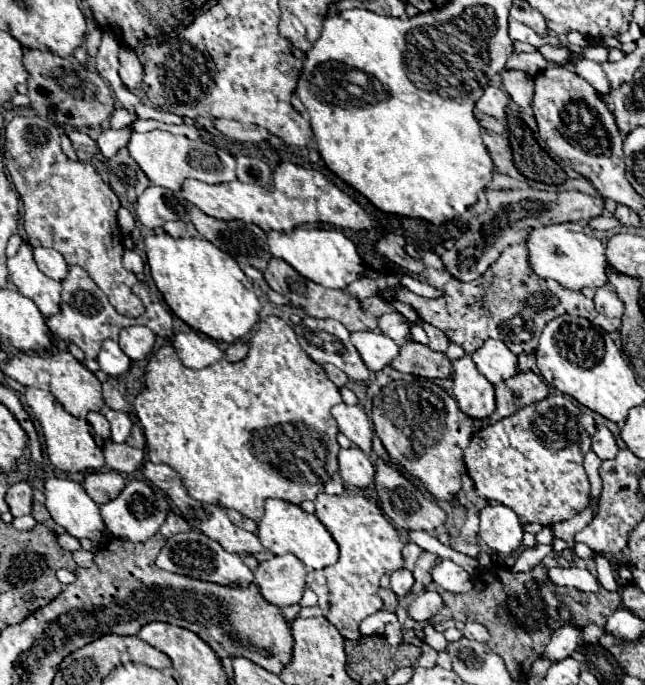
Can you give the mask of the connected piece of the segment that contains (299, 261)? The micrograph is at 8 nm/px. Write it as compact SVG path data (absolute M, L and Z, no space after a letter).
M298 227L290 233L272 231L268 233L268 245L274 257L284 259L302 277L328 289L344 289L362 275L362 257L358 255L356 245L342 231L335 228Z

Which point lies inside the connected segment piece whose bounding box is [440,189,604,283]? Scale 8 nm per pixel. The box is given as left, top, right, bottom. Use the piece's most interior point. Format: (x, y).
(512, 213)

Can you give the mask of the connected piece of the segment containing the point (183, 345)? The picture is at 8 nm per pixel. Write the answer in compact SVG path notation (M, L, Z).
M178 333L172 337L172 343L176 351L182 357L182 363L192 369L208 367L220 359L224 359L224 351L208 337L202 337L200 333Z

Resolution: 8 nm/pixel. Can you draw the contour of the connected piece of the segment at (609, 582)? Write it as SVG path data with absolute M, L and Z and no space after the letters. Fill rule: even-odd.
M594 553L594 561L596 561L596 567L598 567L598 581L604 589L608 591L618 591L618 581L614 577L614 571L610 567L610 561L602 555L602 553Z

